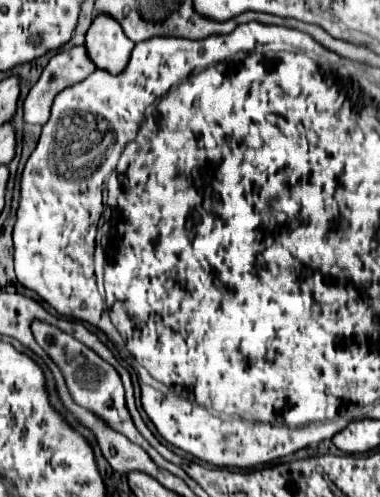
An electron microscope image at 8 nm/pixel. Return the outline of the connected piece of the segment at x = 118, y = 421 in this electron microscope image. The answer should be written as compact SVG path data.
M33 322L31 324L31 330L33 330L33 336L37 340L37 344L47 352L47 356L61 368L63 372L63 378L65 378L65 384L69 388L69 394L71 398L87 408L89 412L95 412L95 416L99 416L101 420L107 420L107 424L111 424L111 428L115 428L115 432L121 432L123 436L127 436L133 444L139 444L145 452L149 452L149 456L155 460L155 464L159 468L165 468L169 470L171 474L179 476L179 478L187 478L185 470L181 466L175 466L171 462L167 462L163 456L157 454L157 450L151 448L151 444L137 432L133 420L131 420L131 414L125 406L125 396L123 396L123 384L121 384L121 378L119 374L115 372L115 368L111 364L107 364L101 356L97 356L93 350L89 350L85 344L81 344L79 340L75 340L73 336L65 334L63 330L55 328L55 326L49 326L45 322Z

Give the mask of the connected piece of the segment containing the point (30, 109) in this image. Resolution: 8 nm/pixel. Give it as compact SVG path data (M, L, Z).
M73 46L55 54L45 66L37 84L31 88L29 96L25 98L25 122L43 126L49 120L51 104L57 92L85 80L91 72L93 62L89 60L85 46Z

